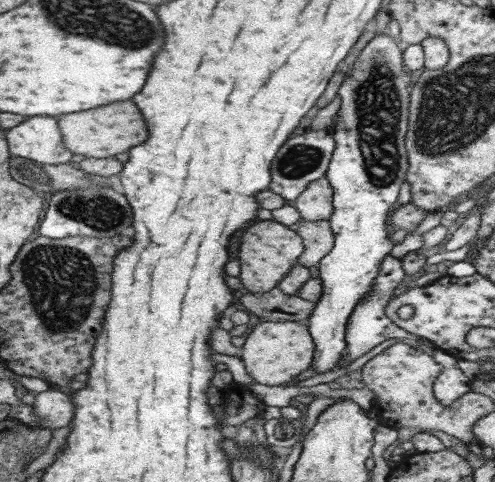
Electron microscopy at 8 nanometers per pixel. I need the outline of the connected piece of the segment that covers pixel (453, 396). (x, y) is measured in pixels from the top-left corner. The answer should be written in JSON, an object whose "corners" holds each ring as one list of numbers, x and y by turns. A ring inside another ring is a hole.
{"corners":[[436,349,432,357,442,366,442,372,433,384,434,396,443,406,450,407,452,402,471,390,469,387,471,381,458,368,456,357,440,349]]}

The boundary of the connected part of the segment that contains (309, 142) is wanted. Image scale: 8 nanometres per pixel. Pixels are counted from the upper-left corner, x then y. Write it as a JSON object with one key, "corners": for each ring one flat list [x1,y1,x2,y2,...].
{"corners":[[330,129,328,131,310,130,302,136,291,138,288,144,283,147,279,159,274,163,275,182,270,189,287,200,295,202,303,195,308,186,327,175,335,148,336,140,334,140]]}

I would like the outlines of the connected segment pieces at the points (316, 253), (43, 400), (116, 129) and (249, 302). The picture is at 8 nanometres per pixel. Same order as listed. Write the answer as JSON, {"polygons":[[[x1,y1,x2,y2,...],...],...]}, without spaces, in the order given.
{"polygons":[[[300,219,300,227,296,232,303,237,303,243,306,250,299,259,300,264,305,268,319,266,320,260,332,250,334,246,334,233,331,230,329,220,320,220,320,222,308,222]],[[56,388,36,394,33,408,47,429,58,430,72,424,75,417,74,398]],[[132,100,80,114,61,115,59,123,63,129,67,148,72,153,83,154,86,158,107,158,115,157,116,154,130,153,151,136,151,126,147,117]],[[282,288,272,292,243,294,240,298,244,309,258,315,263,321,300,322,304,325,310,318,315,306,298,295,286,294]]]}

